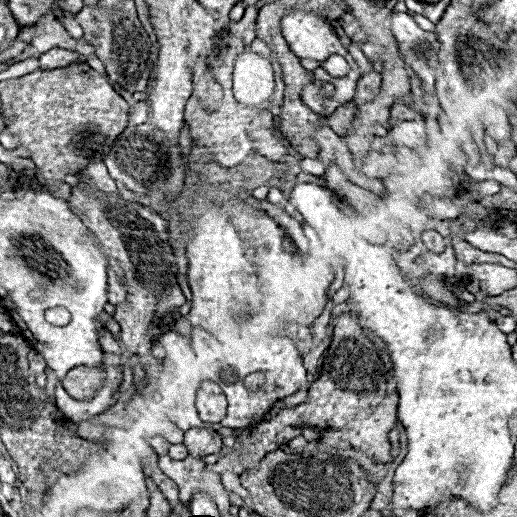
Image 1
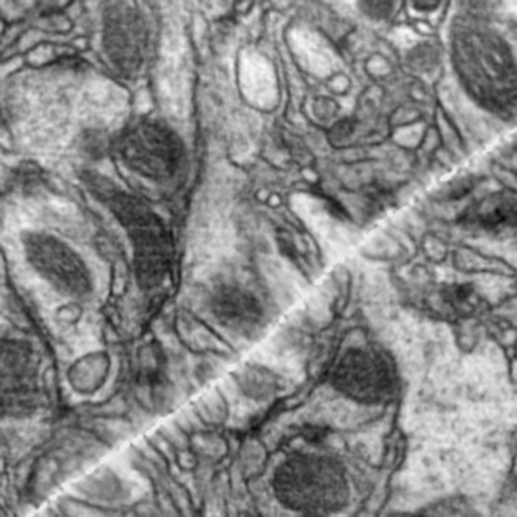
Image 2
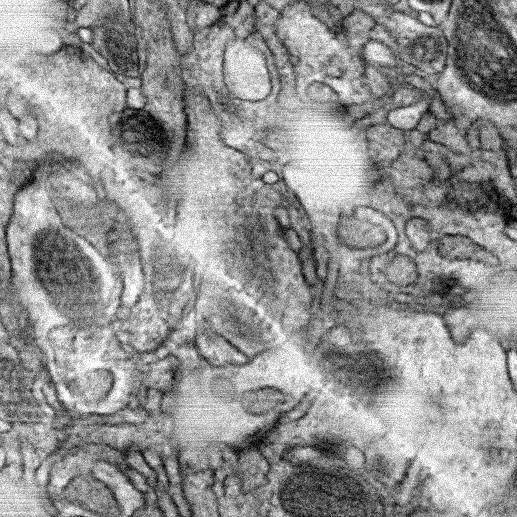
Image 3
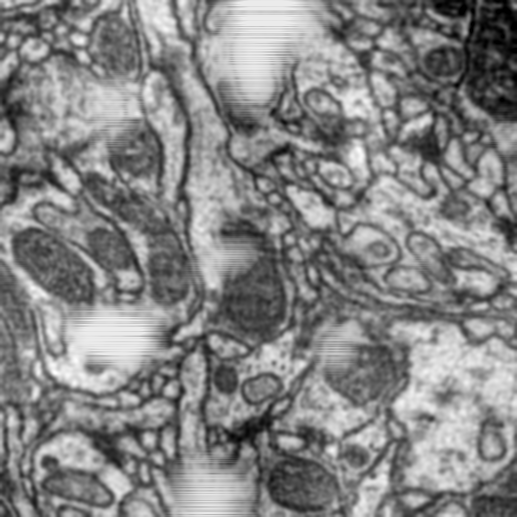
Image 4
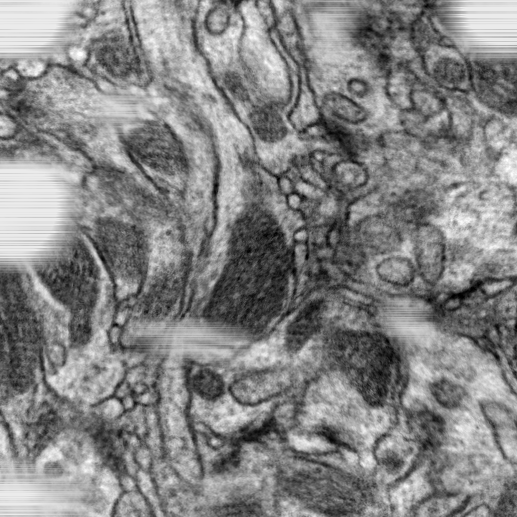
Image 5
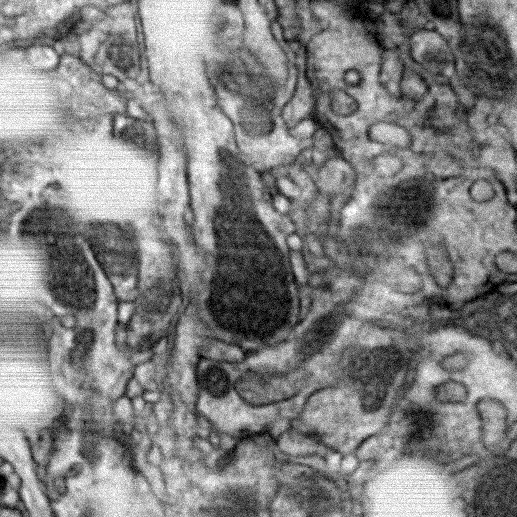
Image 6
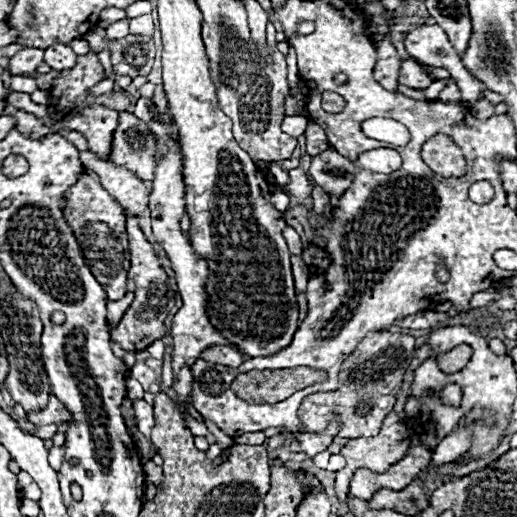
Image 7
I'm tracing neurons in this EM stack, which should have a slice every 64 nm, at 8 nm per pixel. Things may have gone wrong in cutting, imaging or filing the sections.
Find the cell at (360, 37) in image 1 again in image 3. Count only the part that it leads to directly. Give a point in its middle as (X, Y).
(358, 23)

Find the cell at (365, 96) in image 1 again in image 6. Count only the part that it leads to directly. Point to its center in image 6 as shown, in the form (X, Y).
(392, 72)

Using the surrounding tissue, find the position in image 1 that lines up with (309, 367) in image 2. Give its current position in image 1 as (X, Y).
(306, 361)

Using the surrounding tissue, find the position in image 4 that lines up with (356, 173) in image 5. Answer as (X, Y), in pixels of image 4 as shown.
(339, 176)

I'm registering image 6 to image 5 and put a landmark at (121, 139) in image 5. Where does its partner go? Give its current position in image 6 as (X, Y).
(113, 136)

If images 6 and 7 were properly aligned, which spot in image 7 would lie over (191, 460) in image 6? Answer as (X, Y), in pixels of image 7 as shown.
(191, 461)

